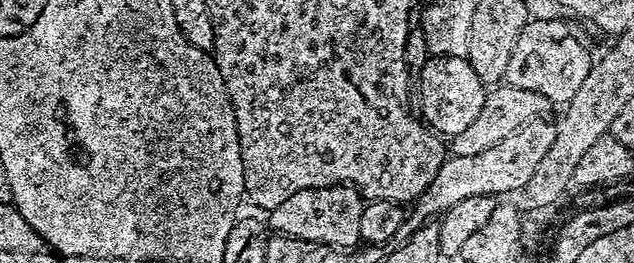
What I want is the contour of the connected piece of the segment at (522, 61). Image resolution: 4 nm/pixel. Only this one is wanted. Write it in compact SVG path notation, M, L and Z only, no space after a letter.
M531 18L525 30L517 34L517 42L513 42L513 54L509 57L505 80L521 90L537 90L537 94L545 94L552 105L565 106L585 83L585 78L589 78L592 63L590 50L565 21Z

